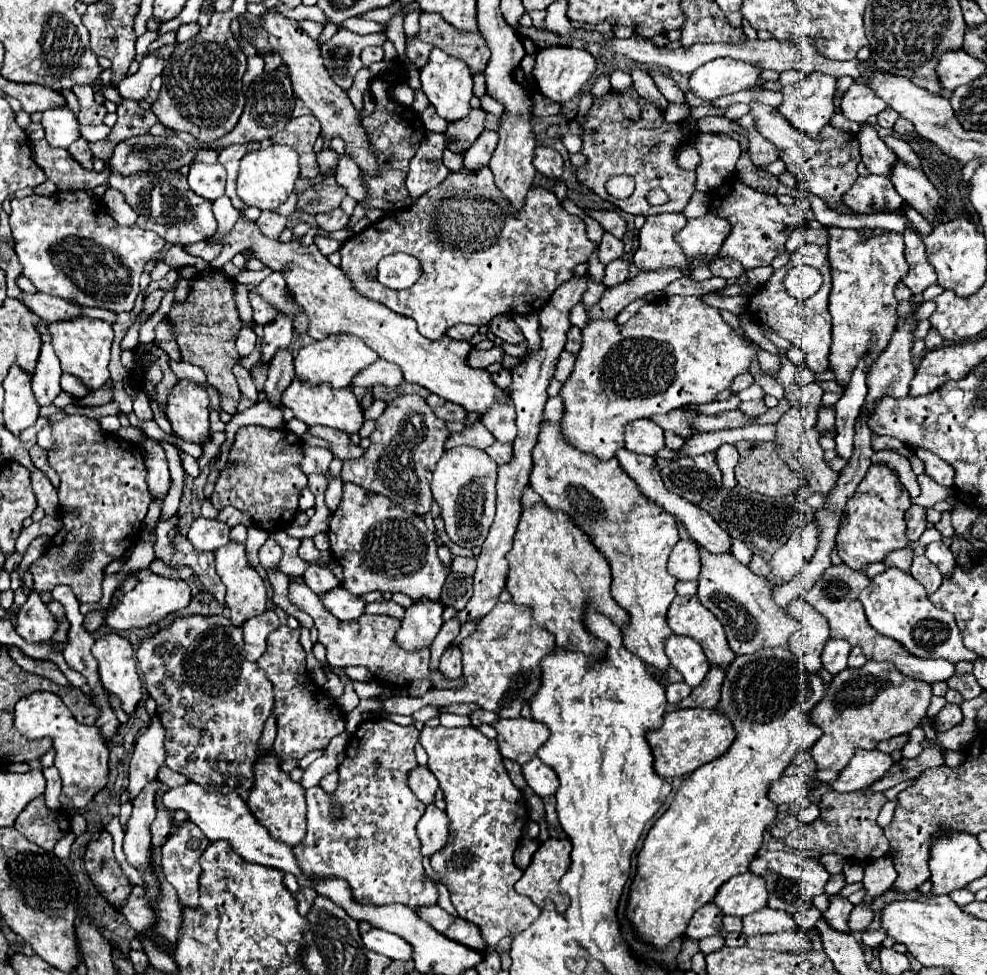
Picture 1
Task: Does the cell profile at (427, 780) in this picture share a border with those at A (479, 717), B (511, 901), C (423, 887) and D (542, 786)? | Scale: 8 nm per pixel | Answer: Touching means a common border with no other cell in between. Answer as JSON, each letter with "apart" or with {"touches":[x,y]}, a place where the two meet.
{"A":"apart","B":{"touches":[434,775]},"C":{"touches":[413,791]},"D":"apart"}

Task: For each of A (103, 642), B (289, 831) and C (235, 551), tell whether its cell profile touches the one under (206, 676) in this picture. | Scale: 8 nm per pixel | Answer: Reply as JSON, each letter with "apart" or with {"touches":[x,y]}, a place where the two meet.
{"A":{"touches":[137,666]},"B":{"touches":[253,775]},"C":{"touches":[232,620]}}

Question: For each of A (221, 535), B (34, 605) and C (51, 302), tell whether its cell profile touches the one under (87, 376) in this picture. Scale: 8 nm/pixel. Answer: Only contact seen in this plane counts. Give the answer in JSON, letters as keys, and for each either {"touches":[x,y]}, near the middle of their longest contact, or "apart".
{"A":"apart","B":"apart","C":{"touches":[64,319]}}

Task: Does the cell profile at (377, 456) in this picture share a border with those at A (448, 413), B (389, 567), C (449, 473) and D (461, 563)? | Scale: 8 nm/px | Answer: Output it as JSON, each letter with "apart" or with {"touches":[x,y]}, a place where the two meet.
{"A":{"touches":[433,410]},"B":{"touches":[385,497]},"C":{"touches":[432,474]},"D":"apart"}

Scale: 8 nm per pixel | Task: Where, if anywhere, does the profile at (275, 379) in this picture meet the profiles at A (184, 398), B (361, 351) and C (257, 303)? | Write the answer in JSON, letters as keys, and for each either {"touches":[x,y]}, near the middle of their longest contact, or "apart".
{"A":"apart","B":{"touches":[294,367]},"C":"apart"}

